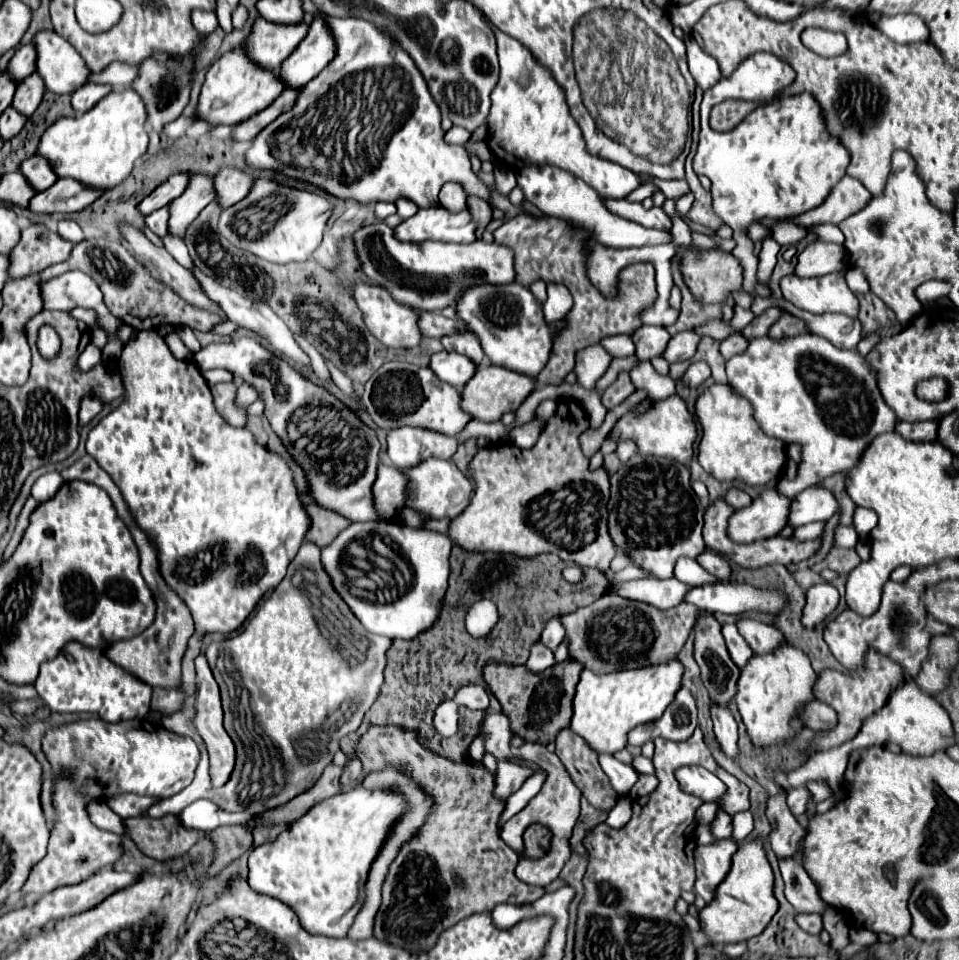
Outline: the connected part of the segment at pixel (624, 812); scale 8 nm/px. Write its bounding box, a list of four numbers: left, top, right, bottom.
[606,799,632,829]

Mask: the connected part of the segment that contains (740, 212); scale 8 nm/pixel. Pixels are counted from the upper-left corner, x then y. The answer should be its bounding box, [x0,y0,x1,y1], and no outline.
[694,53,850,309]

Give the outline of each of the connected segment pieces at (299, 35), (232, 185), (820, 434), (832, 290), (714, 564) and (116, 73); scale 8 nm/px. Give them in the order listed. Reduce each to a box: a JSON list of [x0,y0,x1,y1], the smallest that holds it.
[[246,17,308,71],[212,169,254,209],[726,335,898,499],[780,271,858,317],[698,551,730,581],[88,63,138,91]]

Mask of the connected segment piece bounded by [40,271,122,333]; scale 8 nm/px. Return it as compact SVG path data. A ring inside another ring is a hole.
M70 271L64 275L58 275L50 279L48 283L40 283L42 295L44 295L44 309L58 309L68 311L76 307L94 309L100 317L100 327L108 333L114 333L122 321L106 309L102 301L102 291L90 275L82 271Z

